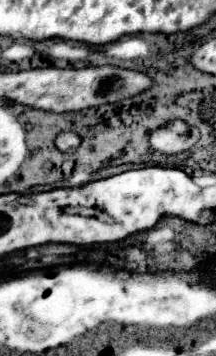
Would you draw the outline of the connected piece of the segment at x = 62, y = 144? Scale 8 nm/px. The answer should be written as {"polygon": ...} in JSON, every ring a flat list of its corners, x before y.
{"polygon":[[63,131,63,133,59,133,57,139,55,139,55,145,57,145,61,151,67,151,69,147,79,147,79,143,81,143,79,135,75,135,75,133,71,133,71,131]]}

